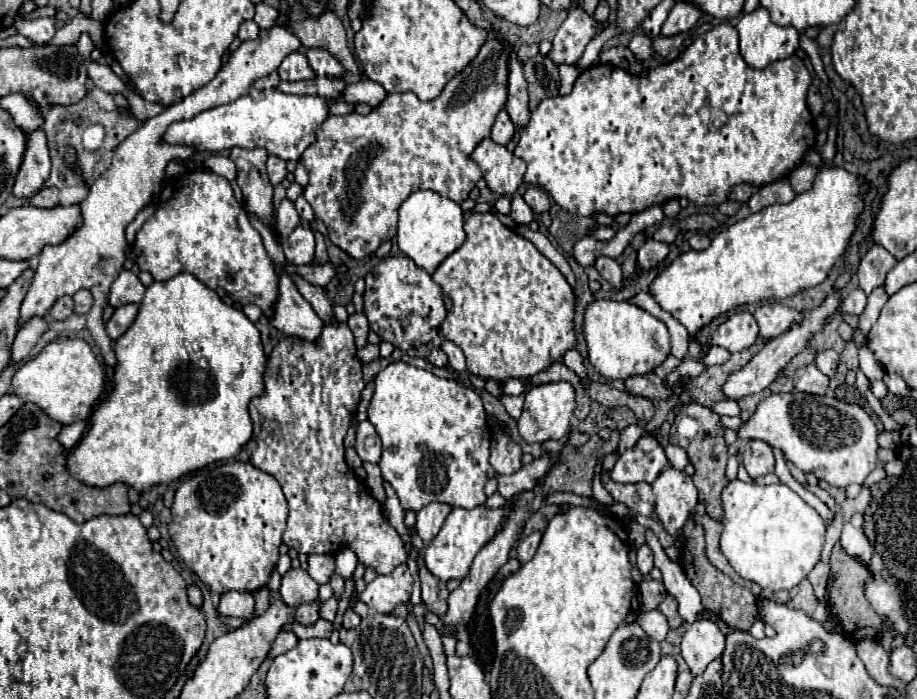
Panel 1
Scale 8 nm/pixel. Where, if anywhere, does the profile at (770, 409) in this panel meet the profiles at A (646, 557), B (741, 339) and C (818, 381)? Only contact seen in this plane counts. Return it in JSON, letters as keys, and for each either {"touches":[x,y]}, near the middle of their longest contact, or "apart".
{"A":"apart","B":"apart","C":{"touches":[810,393]}}

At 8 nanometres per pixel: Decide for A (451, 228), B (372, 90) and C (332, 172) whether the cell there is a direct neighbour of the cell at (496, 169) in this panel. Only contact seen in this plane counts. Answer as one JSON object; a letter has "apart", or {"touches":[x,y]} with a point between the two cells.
{"A":"apart","B":"apart","C":{"touches":[474,159]}}

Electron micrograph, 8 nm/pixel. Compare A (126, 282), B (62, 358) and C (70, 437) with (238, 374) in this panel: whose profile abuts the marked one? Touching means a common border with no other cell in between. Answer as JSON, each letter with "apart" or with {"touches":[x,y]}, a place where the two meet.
{"A":{"touches":[143,296]},"B":{"touches":[93,411]},"C":{"touches":[82,436]}}

